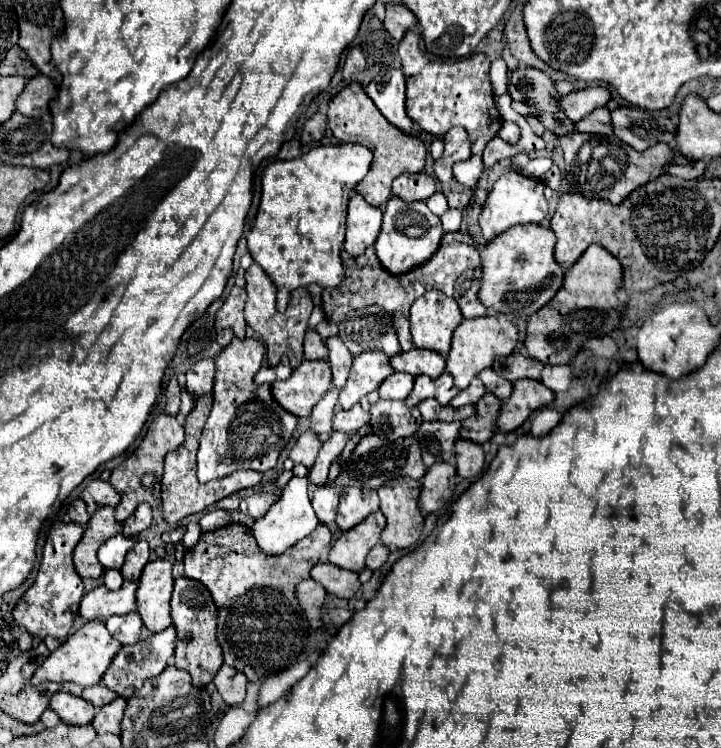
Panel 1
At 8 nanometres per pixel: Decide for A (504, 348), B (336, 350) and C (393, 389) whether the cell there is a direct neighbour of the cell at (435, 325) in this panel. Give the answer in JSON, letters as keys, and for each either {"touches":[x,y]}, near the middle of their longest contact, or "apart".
{"A":{"touches":[451,337]},"B":"apart","C":"apart"}

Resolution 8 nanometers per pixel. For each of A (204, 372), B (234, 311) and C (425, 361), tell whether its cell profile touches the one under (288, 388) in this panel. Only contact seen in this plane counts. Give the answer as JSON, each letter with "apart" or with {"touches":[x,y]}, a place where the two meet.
{"A":"apart","B":"apart","C":"apart"}

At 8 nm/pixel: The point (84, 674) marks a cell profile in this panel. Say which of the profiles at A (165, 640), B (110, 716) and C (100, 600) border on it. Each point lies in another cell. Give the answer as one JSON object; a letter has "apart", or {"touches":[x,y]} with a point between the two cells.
{"A":{"touches":[110,663]},"B":"apart","C":{"touches":[96,619]}}

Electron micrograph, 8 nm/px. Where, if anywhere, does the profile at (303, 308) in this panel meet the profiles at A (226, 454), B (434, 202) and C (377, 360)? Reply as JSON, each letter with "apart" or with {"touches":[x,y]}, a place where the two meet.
{"A":{"touches":[264,349]},"B":"apart","C":"apart"}

